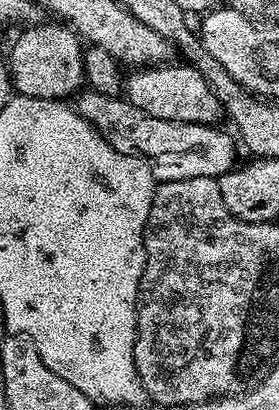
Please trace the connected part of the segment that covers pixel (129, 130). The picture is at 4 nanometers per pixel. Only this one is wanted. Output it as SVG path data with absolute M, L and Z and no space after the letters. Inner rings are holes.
M93 91L84 92L75 98L76 112L81 113L104 136L106 143L122 151L122 155L143 157L157 182L199 177L218 179L224 173L237 168L238 141L231 132L223 133L212 125L154 119L154 115L146 115L146 111L138 111L138 107L131 105L123 96L107 97Z

